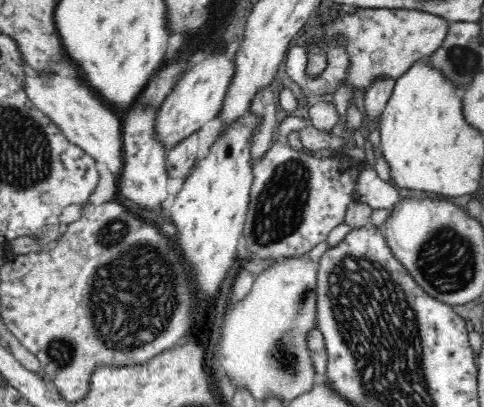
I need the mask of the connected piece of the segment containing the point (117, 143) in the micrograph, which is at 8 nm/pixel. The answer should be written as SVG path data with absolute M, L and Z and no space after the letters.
M42 72L42 75L26 75L24 89L31 102L44 112L73 144L78 145L98 164L110 169L119 178L124 167L123 125L116 112L108 105L100 103L88 87L80 85L76 79Z

